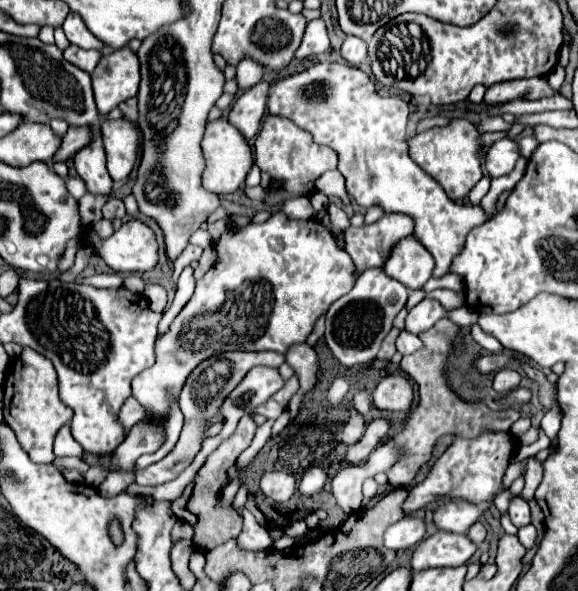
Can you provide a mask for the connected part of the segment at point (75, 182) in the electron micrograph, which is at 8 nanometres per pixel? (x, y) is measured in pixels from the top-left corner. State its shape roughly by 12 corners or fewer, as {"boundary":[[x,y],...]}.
{"boundary":[[68,177],[66,185],[74,199],[86,195],[80,177]]}

